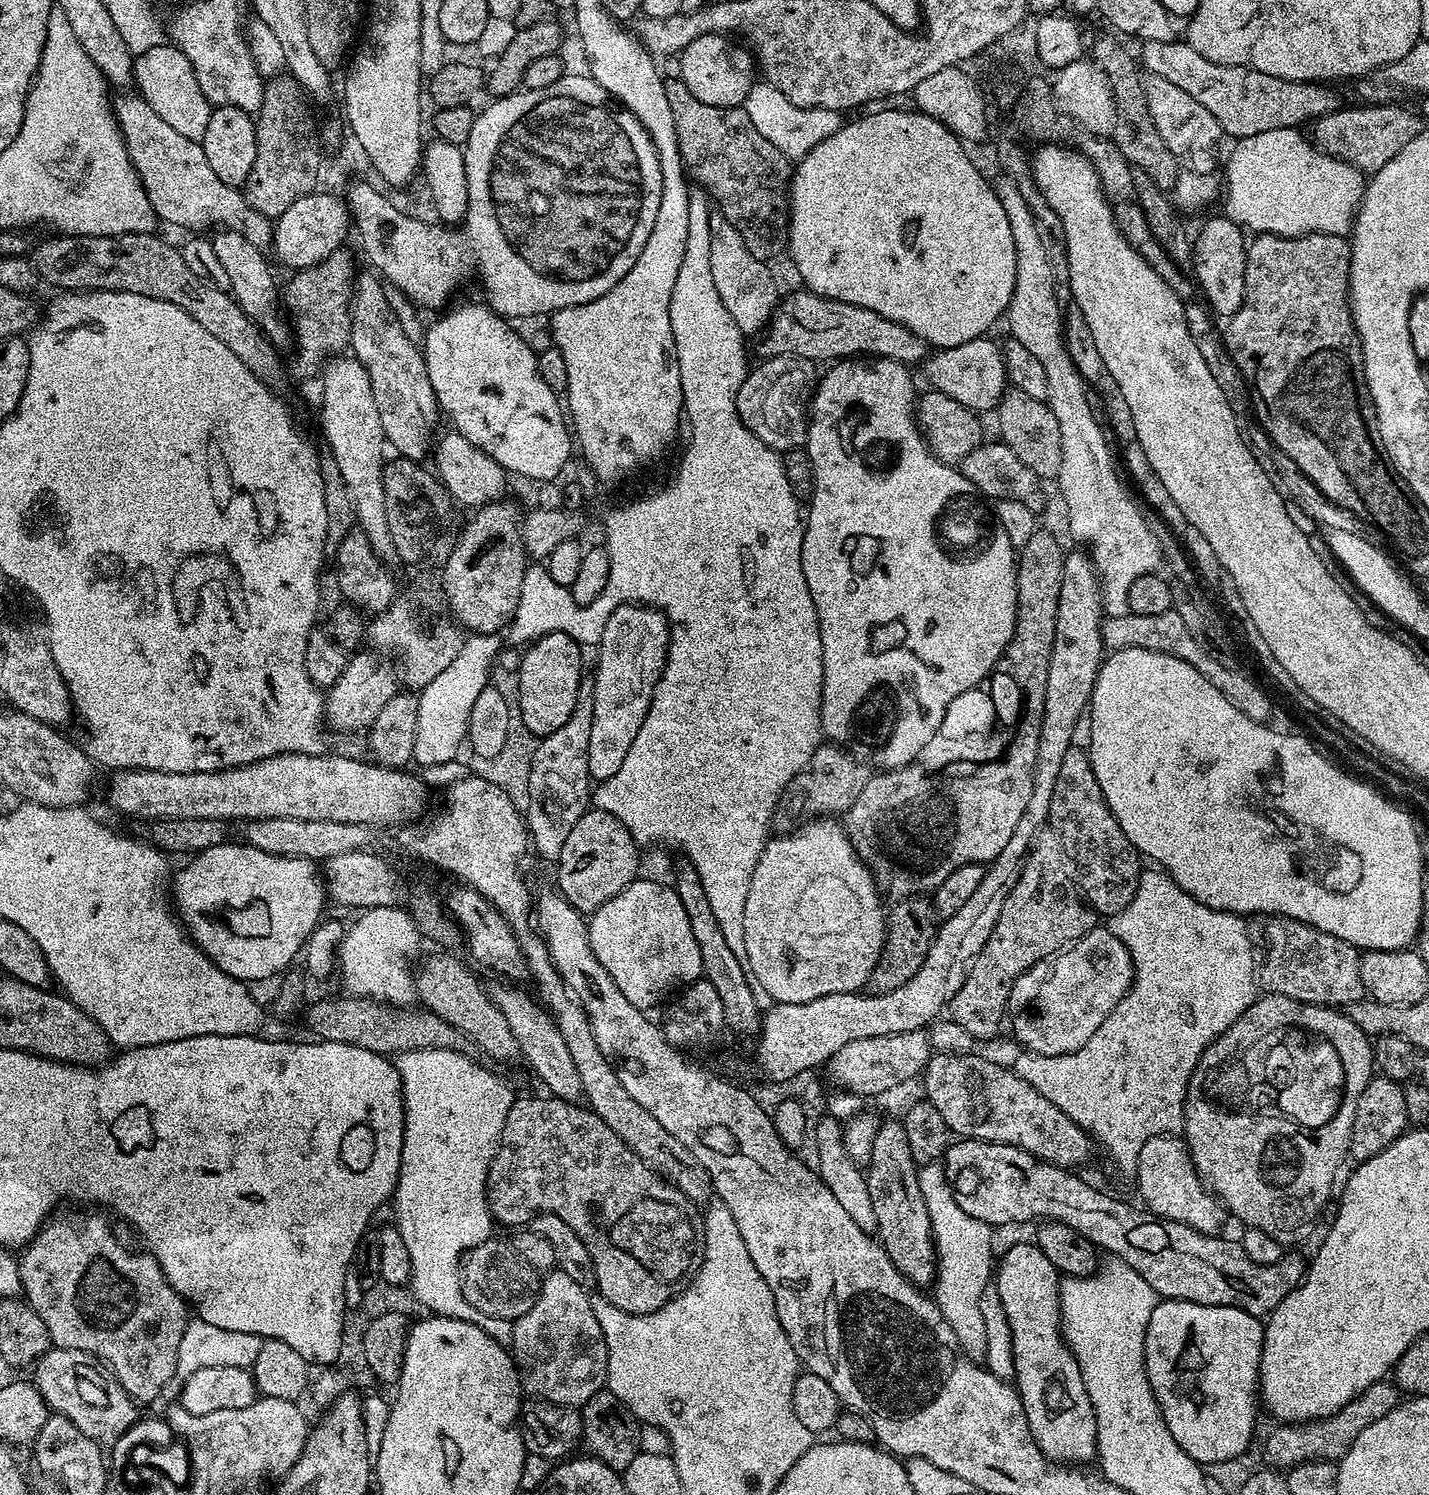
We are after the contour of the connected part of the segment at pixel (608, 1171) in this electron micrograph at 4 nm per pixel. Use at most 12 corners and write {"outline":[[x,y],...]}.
{"outline":[[513,1099],[493,1221],[558,1214],[594,1288],[650,1314],[702,1216],[587,1106]]}

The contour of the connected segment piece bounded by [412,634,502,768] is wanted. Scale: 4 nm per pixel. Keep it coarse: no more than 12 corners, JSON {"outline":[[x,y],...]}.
{"outline":[[472,634],[418,693],[413,761],[448,764],[501,649]]}

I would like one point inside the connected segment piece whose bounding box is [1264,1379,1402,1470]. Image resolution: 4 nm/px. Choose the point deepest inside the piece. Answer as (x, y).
(1330, 1438)

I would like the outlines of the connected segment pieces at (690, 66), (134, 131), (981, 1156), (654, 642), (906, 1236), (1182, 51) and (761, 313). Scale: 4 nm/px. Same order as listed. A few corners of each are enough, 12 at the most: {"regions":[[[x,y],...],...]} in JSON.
{"regions":[[[719,32],[680,51],[679,80],[706,106],[741,107],[758,76]],[[139,94],[114,111],[163,223],[237,232],[262,250],[273,221],[226,186],[203,143]],[[957,1139],[954,1198],[993,1226],[1057,1220],[1166,1300],[1267,1317],[1306,1260],[1087,1184],[1018,1146]],[[663,612],[606,618],[588,743],[593,781],[614,778],[664,672]],[[881,1123],[865,1180],[876,1234],[917,1287],[936,1277],[919,1167]],[[1183,39],[1138,60],[1232,138],[1337,112],[1335,87],[1202,58]],[[712,210],[710,274],[746,336],[771,319],[780,293],[765,261]]]}

